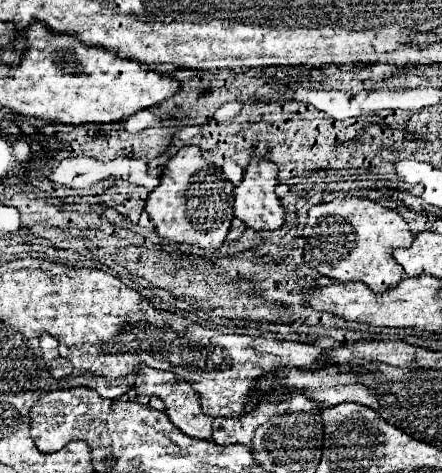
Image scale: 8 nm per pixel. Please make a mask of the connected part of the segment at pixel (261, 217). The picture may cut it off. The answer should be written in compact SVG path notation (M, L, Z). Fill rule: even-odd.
M253 158L245 170L243 182L233 190L235 202L233 202L233 212L235 216L249 228L253 230L279 230L285 222L285 212L283 206L275 194L277 186L277 166L267 160Z

